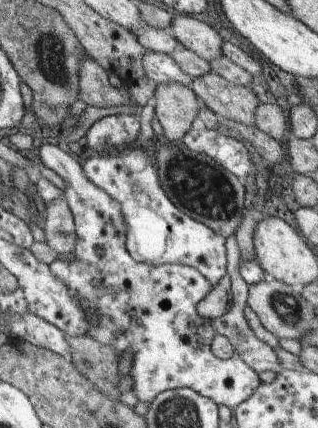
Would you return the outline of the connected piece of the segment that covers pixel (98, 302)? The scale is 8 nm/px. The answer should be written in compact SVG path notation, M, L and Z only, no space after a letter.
M55 143L42 145L36 152L42 160L42 165L50 168L64 180L64 196L73 210L77 224L78 242L71 253L74 259L68 260L67 256L58 256L51 262L50 268L69 288L75 300L82 305L85 316L88 319L91 316L99 317L99 323L89 324L87 334L102 344L114 345L123 358L128 352L133 356L132 368L127 371L133 380L132 388L138 402L150 404L164 391L190 387L211 398L217 405L227 406L231 411L240 407L261 386L260 376L242 358L219 359L213 353L213 340L219 333L214 326L215 319L208 319L198 312L198 303L214 288L212 281L192 265L149 265L137 261L127 248L128 227L118 200L96 186L86 176L80 162L74 160L62 148L58 148Z

